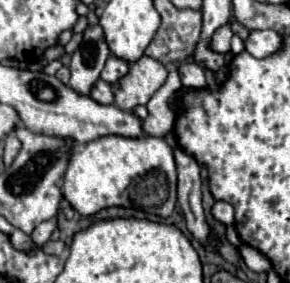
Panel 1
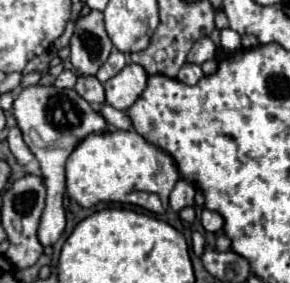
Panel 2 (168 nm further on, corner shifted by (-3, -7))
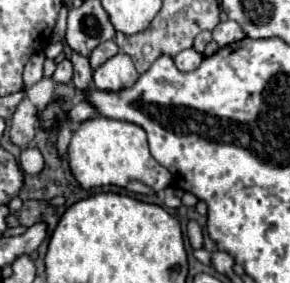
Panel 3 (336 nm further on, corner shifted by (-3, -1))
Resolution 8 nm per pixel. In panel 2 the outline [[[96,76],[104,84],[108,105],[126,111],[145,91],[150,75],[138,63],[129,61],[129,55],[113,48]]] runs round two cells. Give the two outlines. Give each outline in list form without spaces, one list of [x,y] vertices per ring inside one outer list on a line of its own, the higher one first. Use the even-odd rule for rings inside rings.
[[[113,48],[107,62],[104,63],[97,72],[97,79],[100,83],[105,84],[111,77],[121,72],[122,68],[125,68],[129,63],[129,55],[121,53],[117,49]]]
[[[129,61],[121,72],[104,84],[106,102],[110,107],[126,111],[147,88],[149,76],[141,65]]]

